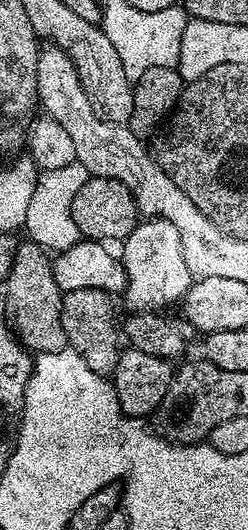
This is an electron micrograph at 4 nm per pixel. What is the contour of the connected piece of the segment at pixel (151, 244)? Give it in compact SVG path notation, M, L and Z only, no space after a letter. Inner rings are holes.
M145 218L137 222L136 228L123 239L122 247L124 247L124 275L128 278L128 284L124 287L124 299L132 306L133 312L159 312L164 309L160 307L168 307L171 303L179 304L183 300L184 294L192 287L194 276L190 269L186 269L186 257L182 257L178 229L174 229L170 221Z

